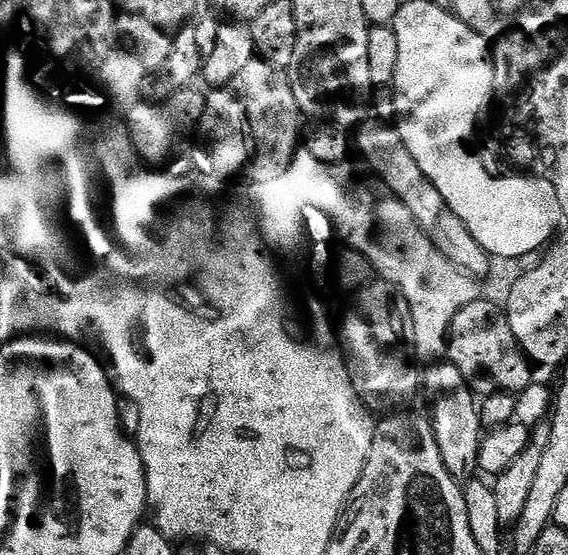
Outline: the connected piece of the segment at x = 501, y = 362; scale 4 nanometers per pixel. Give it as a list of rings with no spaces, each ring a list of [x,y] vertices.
[[[488,297],[470,301],[466,309],[454,313],[454,321],[448,330],[446,359],[457,367],[462,377],[466,377],[468,386],[480,397],[494,393],[517,396],[534,382],[533,364],[518,345],[505,308],[491,303]]]

